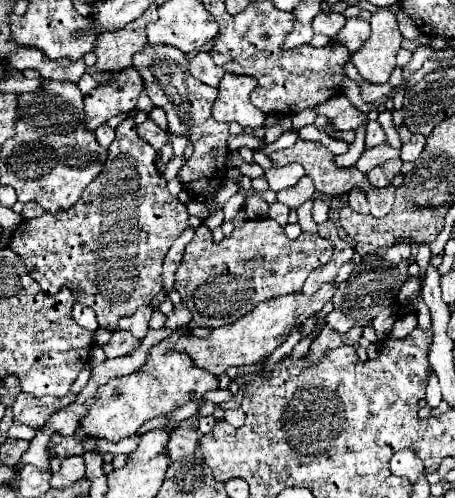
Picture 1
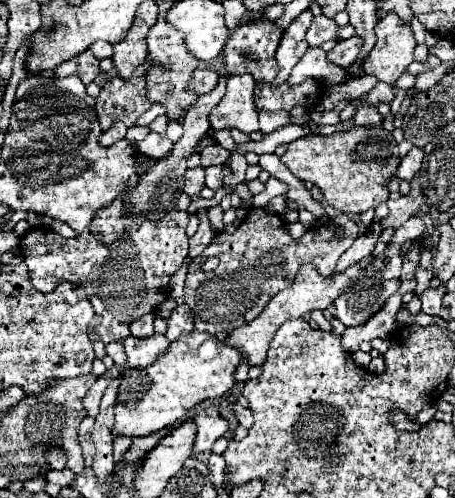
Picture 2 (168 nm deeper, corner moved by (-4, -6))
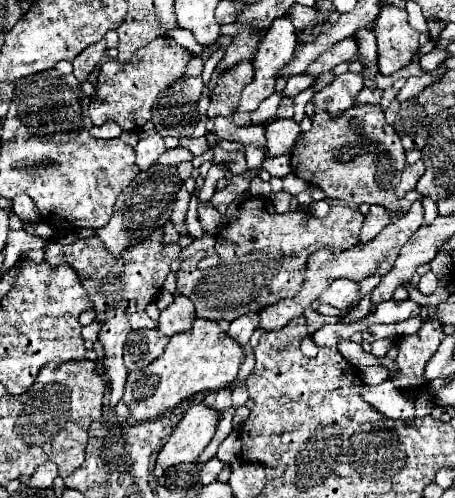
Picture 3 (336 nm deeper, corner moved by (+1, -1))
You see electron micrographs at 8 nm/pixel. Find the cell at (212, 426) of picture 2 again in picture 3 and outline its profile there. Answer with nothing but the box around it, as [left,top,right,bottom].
[204,389,232,415]

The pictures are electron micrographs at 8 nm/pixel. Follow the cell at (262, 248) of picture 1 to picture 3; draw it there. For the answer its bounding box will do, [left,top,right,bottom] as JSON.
[178,197,364,321]

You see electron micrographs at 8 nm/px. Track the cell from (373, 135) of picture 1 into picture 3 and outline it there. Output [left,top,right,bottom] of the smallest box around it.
[312,71,364,117]

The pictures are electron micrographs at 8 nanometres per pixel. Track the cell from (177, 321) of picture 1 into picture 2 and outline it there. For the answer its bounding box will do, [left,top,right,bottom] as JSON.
[165,304,193,342]

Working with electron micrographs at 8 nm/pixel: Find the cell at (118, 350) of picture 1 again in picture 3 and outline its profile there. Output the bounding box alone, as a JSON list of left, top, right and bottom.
[124,329,168,371]

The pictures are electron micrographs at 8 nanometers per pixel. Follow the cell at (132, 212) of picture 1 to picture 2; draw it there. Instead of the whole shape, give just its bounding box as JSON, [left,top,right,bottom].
[21,178,189,482]

